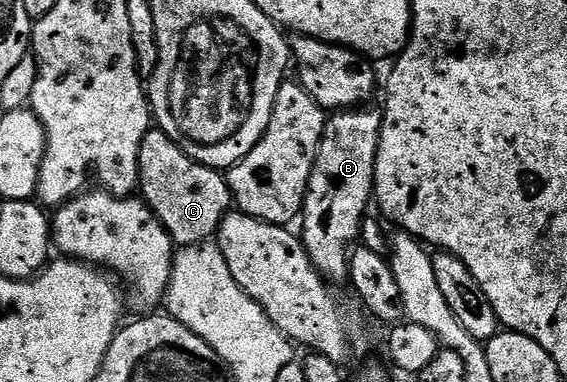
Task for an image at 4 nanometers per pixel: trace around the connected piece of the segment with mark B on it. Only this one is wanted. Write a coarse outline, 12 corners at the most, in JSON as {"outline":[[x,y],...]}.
{"outline":[[382,111],[326,117],[299,237],[348,279],[373,198]]}

